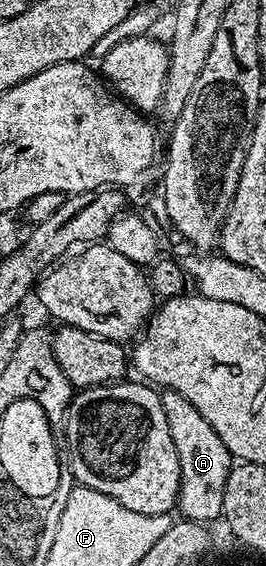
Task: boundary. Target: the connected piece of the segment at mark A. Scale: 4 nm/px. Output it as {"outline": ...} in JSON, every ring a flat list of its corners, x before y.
{"outline":[[164,390,159,396,165,409,165,421,169,421,169,437,173,437,173,449,177,449,179,462,179,502,177,511,184,520,210,524,210,519,219,519,225,501,225,481,233,466,233,456,217,437,217,429,181,397,181,393]]}

